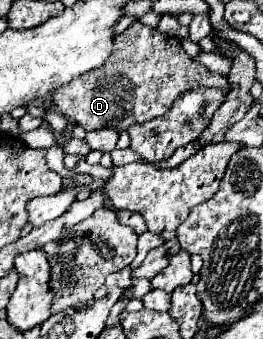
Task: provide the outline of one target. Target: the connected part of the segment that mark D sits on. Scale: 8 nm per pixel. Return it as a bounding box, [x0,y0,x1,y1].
[54,23,230,131]

